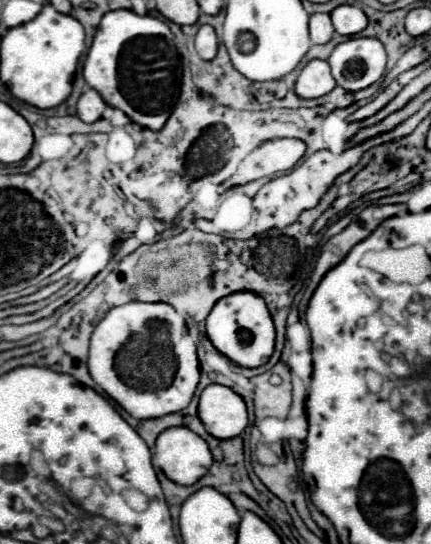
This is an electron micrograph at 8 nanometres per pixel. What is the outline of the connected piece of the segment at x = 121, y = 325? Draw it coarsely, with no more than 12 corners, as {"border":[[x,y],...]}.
{"border":[[167,303],[115,307],[93,381],[135,419],[185,409],[199,361]]}

